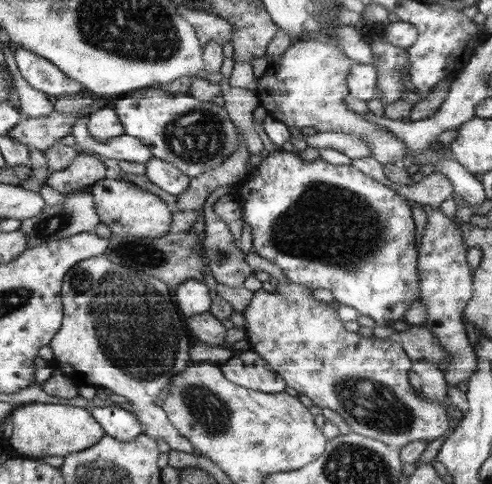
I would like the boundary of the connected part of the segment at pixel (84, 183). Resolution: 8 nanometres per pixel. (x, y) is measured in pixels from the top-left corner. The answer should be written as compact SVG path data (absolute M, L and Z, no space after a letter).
M79 152L64 171L51 171L45 184L61 194L85 191L108 176L109 170L99 159Z

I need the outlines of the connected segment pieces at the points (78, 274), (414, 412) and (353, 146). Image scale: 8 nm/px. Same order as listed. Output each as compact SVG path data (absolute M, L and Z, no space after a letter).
M100 255L75 264L66 274L61 284L61 303L64 305L64 322L53 336L50 344L53 359L48 362L44 358L37 359L38 368L54 366L72 377L80 385L90 385L95 388L109 389L112 394L122 396L129 401L134 415L141 424L146 426L143 434L163 438L171 450L188 454L196 454L189 437L182 436L172 427L168 415L158 404L158 396L172 377L182 372L188 366L188 334L182 324L182 314L176 310L172 302L172 294L168 284L147 274L142 274L134 268L126 268L110 262L107 256Z
M278 283L278 291L268 292L260 289L255 292L250 304L242 312L246 318L246 339L250 350L257 352L299 395L310 398L314 404L322 408L330 408L338 412L352 428L352 432L375 438L400 452L406 444L416 440L433 442L436 438L446 438L452 434L452 416L444 400L440 403L428 403L418 396L412 382L409 381L409 371L413 360L405 352L395 337L378 339L374 337L360 338L354 332L346 332L342 320L336 310L328 303L321 303L312 296L312 288L302 284Z
M317 131L316 134L306 135L305 141L308 147L338 150L351 160L371 156L371 148L360 137L352 133Z

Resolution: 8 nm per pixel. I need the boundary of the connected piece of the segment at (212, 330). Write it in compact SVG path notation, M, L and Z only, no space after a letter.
M210 312L195 314L187 317L186 324L189 325L190 332L193 332L197 342L207 344L207 346L223 346L226 340L226 327L219 318Z

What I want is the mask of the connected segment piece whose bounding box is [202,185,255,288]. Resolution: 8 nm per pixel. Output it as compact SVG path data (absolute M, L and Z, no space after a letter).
M228 186L217 188L204 202L204 252L210 272L220 284L240 288L250 273L255 271L244 260L245 254L237 247L228 225L214 211L214 204L223 195L230 194Z

